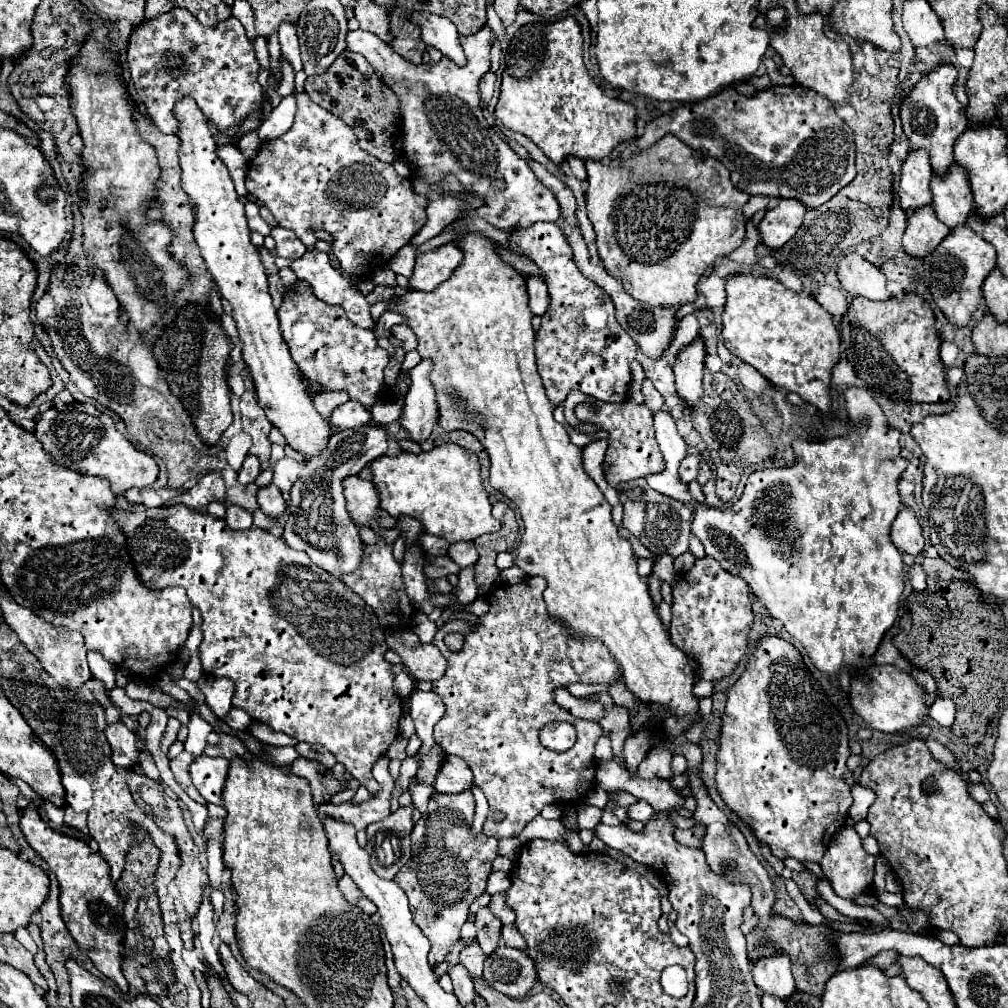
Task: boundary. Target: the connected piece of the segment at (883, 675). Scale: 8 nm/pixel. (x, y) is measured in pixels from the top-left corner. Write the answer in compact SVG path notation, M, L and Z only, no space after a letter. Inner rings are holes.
M871 665L869 677L871 683L865 683L857 677L851 681L849 701L855 713L861 715L871 729L883 733L901 733L911 727L921 727L931 719L929 717L931 703L927 701L929 693L909 673L903 673L891 665Z

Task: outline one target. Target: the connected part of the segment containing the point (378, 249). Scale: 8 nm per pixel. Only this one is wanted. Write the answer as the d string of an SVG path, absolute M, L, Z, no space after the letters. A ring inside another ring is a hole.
M295 93L295 97L297 113L293 127L275 141L261 143L257 157L249 165L245 187L273 213L281 227L295 231L305 247L311 247L313 233L323 229L335 239L333 255L339 259L343 271L369 277L371 271L383 267L425 225L425 203L413 193L409 179L395 173L393 165L363 153L353 129L341 117L315 105L307 93Z

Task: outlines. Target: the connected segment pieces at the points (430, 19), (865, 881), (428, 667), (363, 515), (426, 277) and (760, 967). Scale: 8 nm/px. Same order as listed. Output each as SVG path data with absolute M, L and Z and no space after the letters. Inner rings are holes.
M413 11L411 21L415 21L415 25L421 27L421 39L427 45L437 47L443 55L447 55L457 65L465 65L465 53L459 45L459 33L449 19L431 13Z
M845 825L843 829L839 829L833 839L831 839L831 845L825 853L825 857L821 859L821 869L823 869L823 875L829 879L833 891L847 899L847 901L853 901L859 897L859 895L865 895L873 889L873 875L875 875L875 861L877 857L875 855L869 855L863 845L861 845L861 837L857 835L857 831L851 827L851 825Z
M387 631L385 641L389 649L397 651L403 659L405 671L417 681L437 681L443 677L447 669L447 661L441 651L433 643L419 643L417 647L409 647L401 641L399 631Z
M353 475L343 479L343 487L347 499L347 513L353 523L379 523L379 497L373 483L361 479L359 475Z
M445 243L429 253L423 253L415 261L413 277L409 279L411 289L417 291L433 291L437 285L447 281L451 273L461 265L463 251L457 243Z
M773 953L761 957L753 965L753 979L759 989L763 989L765 993L773 993L781 999L787 999L795 991L791 959L787 959L787 953Z

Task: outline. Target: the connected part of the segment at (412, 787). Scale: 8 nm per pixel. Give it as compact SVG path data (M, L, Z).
M411 779L411 783L409 783L409 793L411 793L411 797L413 797L413 801L415 801L415 805L417 805L417 809L420 811L421 815L425 815L433 791L435 791L433 785L415 783L415 781Z

